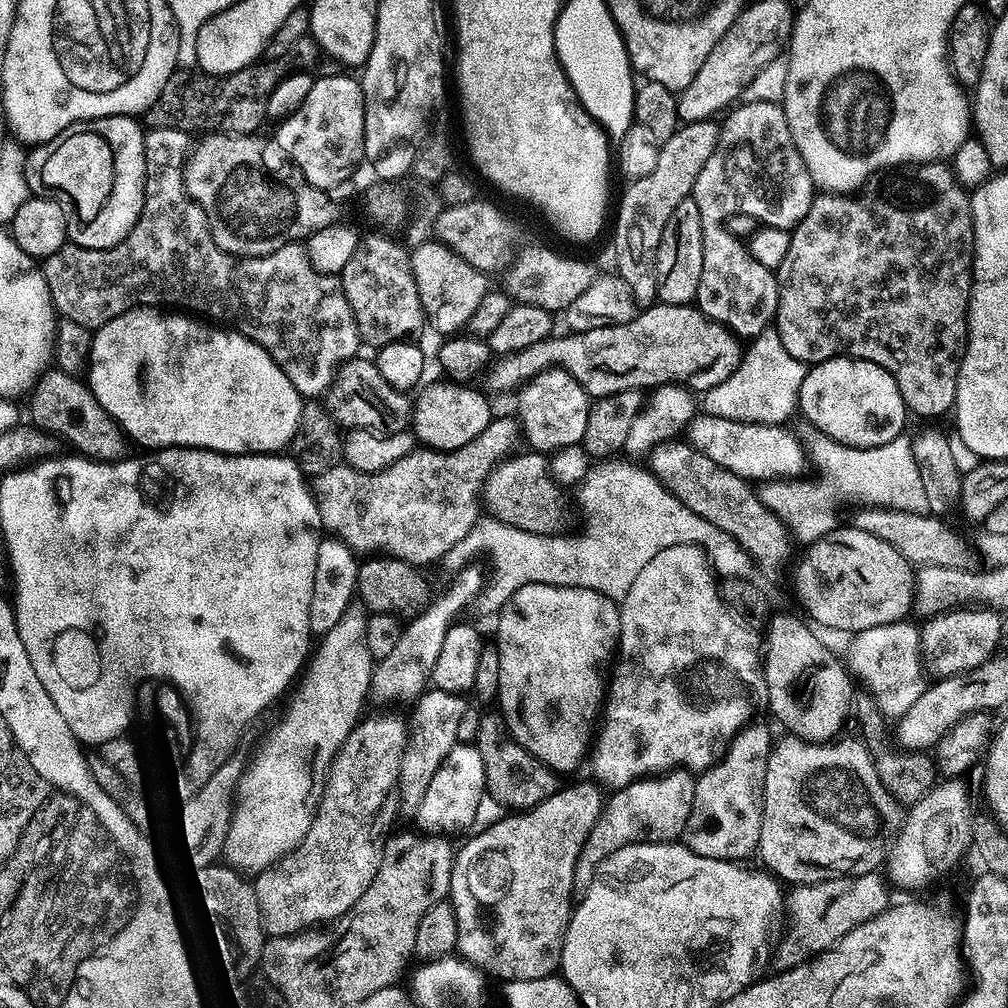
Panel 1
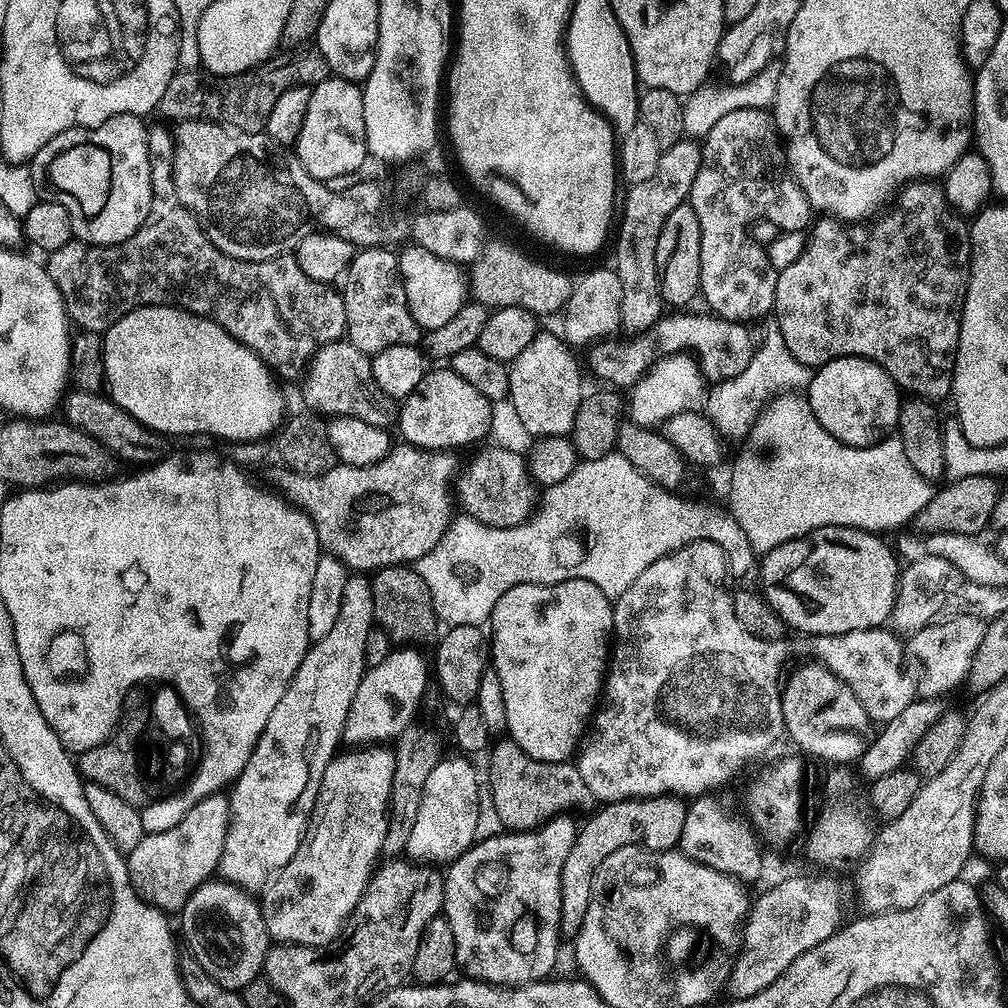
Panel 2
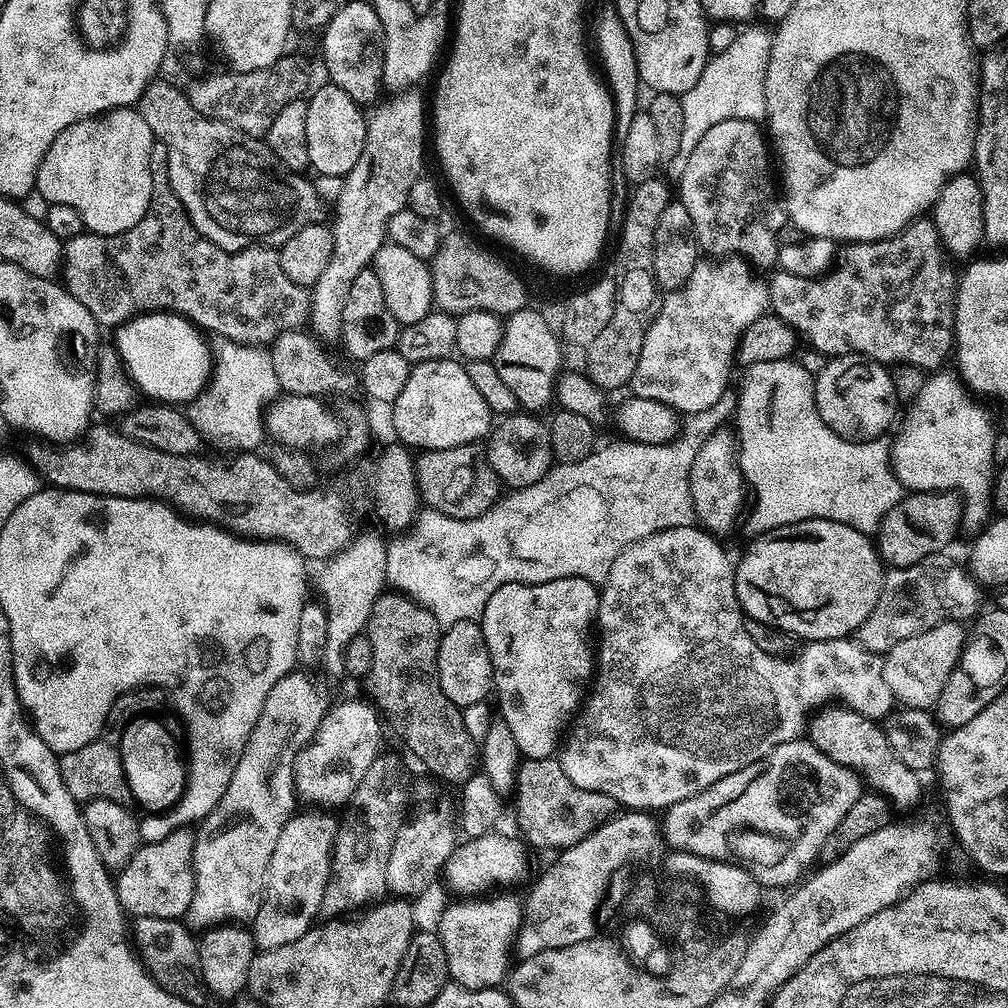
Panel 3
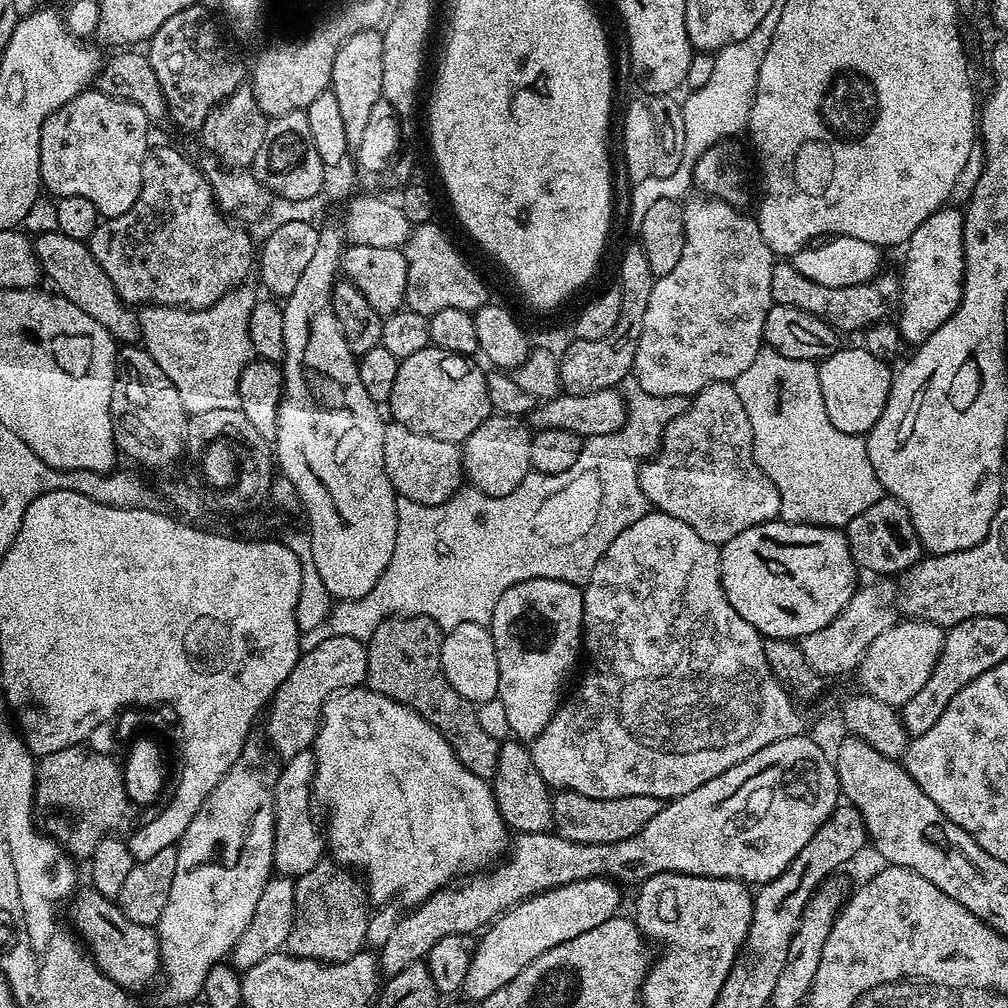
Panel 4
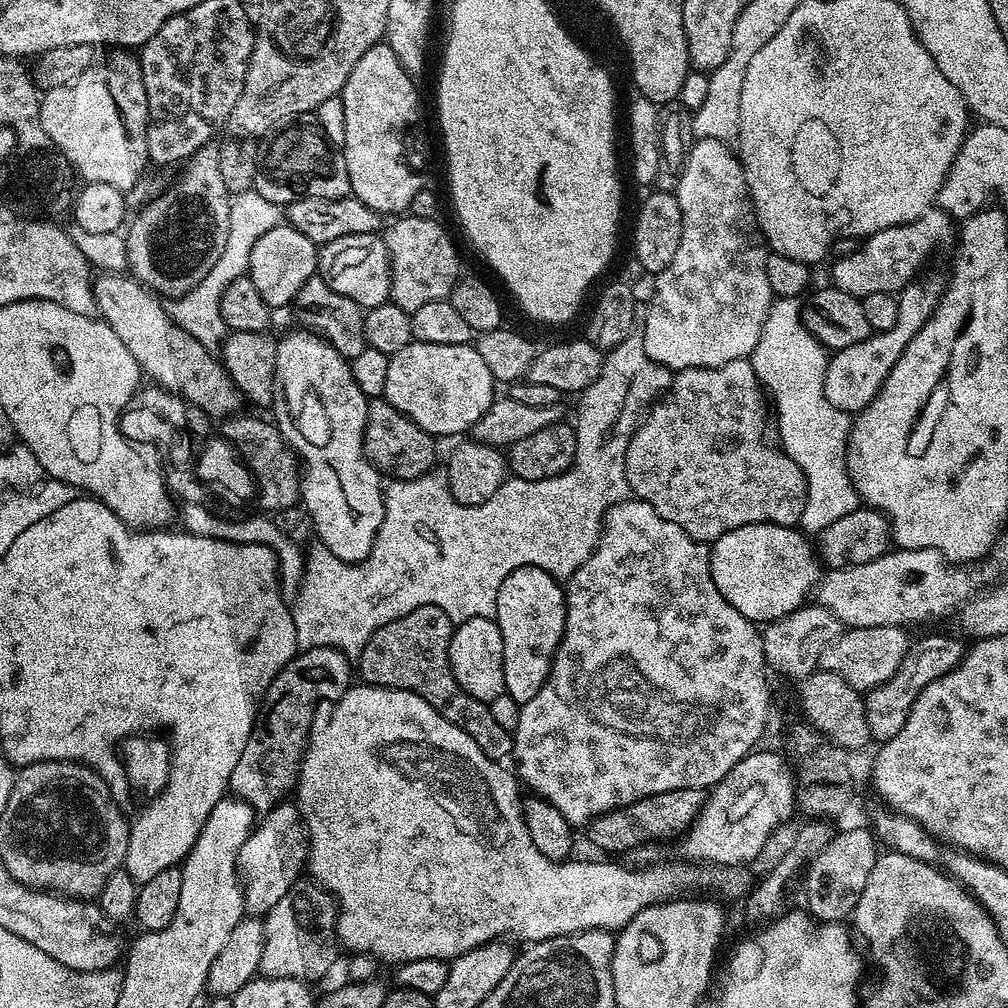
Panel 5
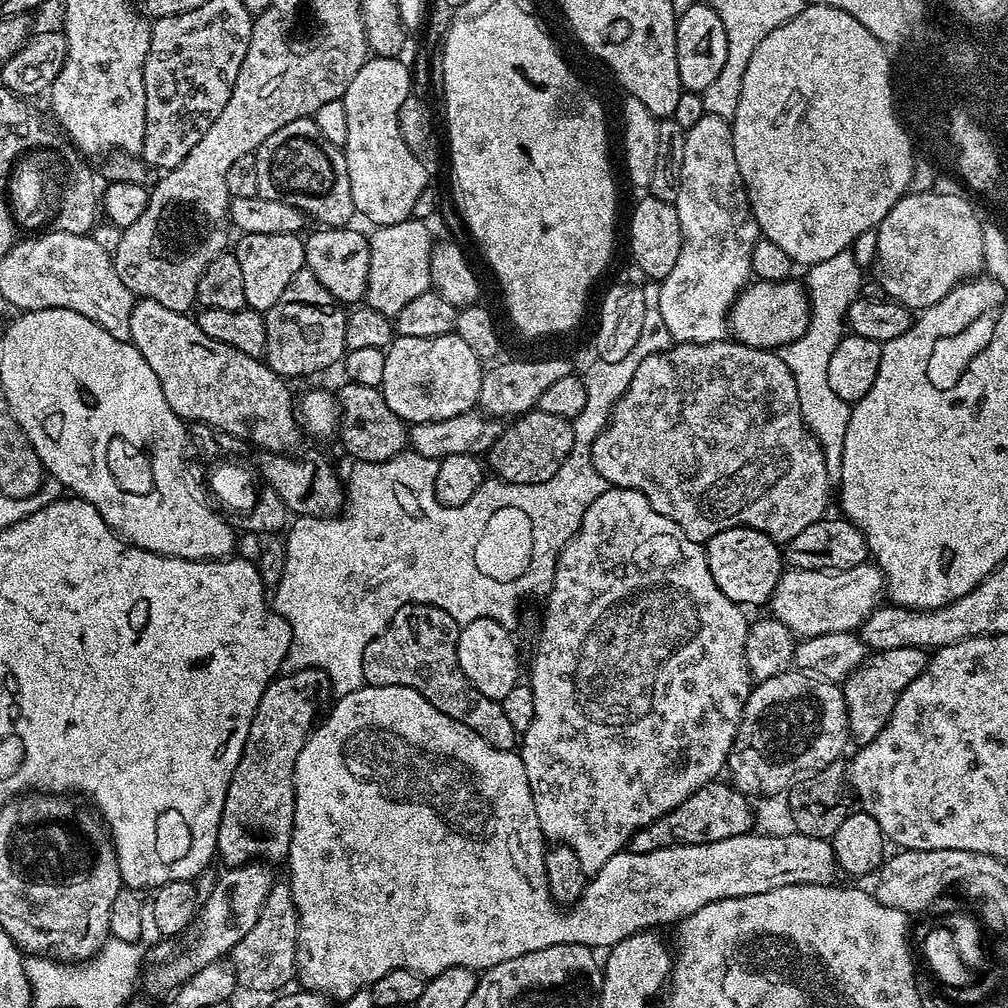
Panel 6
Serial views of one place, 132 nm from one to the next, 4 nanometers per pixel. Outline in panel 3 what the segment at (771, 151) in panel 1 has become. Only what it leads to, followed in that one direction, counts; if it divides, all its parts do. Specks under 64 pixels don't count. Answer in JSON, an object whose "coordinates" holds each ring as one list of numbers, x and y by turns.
{"coordinates":[[730,118,710,126,694,146,678,181,678,203,686,206,696,231,696,243,708,254,737,254,757,269,778,260,776,235,786,228,786,213,778,188,772,185,774,168,768,165,770,144,757,121]]}

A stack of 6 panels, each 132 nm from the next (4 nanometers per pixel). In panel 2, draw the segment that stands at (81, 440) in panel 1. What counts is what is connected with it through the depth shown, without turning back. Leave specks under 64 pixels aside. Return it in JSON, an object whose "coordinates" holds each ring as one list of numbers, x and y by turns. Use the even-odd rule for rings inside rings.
{"coordinates":[[72,390,67,393,62,404,62,412,67,423,75,428,83,428,86,434,90,434,107,448,115,457,130,460,134,466,151,466,165,455,166,437,161,432,146,427,138,418,126,414,126,410,118,407,107,395,99,392,84,392],[74,391,74,392,72,392],[68,415,68,416,67,416]]}

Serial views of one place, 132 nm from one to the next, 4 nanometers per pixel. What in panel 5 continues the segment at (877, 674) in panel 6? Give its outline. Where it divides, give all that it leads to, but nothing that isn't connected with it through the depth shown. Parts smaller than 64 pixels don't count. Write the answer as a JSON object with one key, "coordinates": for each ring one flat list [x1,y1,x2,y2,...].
{"coordinates":[[959,635,956,636,946,636,938,644,929,644,926,640,920,640,916,644,915,641,909,647,906,658,902,658,902,666,898,666,895,674,876,688,871,688,864,696,868,735,873,741,883,742,894,738,894,734,898,734,898,730,906,726,906,718,918,694,922,694,922,690,926,690,930,682,942,678,942,674,948,674,964,659,966,644,963,642,965,641]]}

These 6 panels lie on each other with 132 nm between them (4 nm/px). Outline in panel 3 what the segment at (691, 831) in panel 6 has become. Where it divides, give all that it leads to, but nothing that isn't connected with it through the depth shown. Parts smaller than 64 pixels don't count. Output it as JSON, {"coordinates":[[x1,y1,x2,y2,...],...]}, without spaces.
{"coordinates":[[556,758,524,760,517,773,515,796,516,823,523,839,529,845,545,844,555,850,563,850,582,842,618,812,614,798,594,790,582,790,582,786,574,786,574,782,566,778,566,770,562,770]]}

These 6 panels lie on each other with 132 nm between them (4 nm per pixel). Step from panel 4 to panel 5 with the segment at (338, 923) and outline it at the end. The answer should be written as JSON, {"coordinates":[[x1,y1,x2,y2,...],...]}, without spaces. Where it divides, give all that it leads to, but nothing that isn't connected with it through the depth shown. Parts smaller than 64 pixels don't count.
{"coordinates":[[311,878,297,880,278,906,263,917,264,945,260,959,259,975,270,978,294,978,305,982,320,980,332,968,336,960,338,937,336,914,338,905,335,896]]}

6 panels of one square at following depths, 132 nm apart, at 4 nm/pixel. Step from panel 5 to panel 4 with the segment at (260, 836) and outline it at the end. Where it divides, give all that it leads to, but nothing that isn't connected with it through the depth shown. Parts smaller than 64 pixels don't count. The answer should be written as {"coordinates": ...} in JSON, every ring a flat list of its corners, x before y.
{"coordinates":[[311,751,298,754,293,760,287,761,283,765,284,769,279,769,278,775,274,780,272,793,274,794,274,818,276,819,276,827,272,830,272,862,275,871,284,878,298,878,302,874,306,874,310,870,314,870,314,866,318,866,318,862,325,859,326,856,326,832,316,821,316,816,312,813,312,804,314,805,314,756]]}

